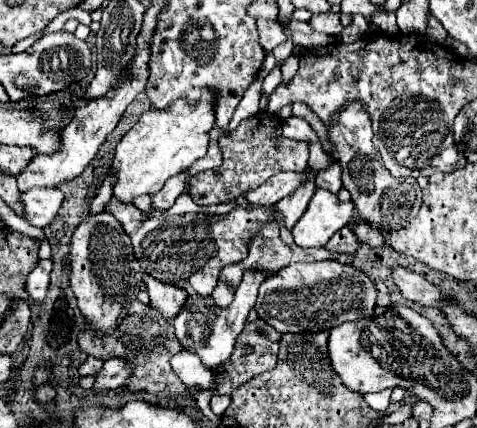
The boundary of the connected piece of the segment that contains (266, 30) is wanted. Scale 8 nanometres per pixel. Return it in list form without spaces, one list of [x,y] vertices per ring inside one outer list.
[[[259,18],[257,20],[257,30],[259,30],[259,44],[263,46],[265,52],[271,52],[277,44],[287,40],[287,34],[283,32],[283,28],[279,26],[277,20]]]

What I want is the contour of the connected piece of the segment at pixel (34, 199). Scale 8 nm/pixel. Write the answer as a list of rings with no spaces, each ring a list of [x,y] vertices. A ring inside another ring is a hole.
[[[29,188],[19,194],[19,200],[25,210],[25,220],[31,226],[43,228],[57,216],[63,204],[63,192],[59,188]]]

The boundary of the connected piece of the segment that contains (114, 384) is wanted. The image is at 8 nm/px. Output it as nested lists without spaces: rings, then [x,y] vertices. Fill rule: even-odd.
[[[121,358],[107,360],[103,364],[103,368],[95,374],[93,390],[97,390],[97,392],[117,390],[125,384],[125,380],[129,378],[129,372],[131,372],[131,364],[127,360],[121,360]]]

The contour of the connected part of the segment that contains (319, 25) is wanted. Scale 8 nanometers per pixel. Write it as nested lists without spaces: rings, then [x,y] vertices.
[[[325,12],[325,14],[313,14],[309,20],[309,26],[317,32],[325,32],[329,36],[337,36],[339,30],[343,28],[339,22],[339,14],[333,12]]]

